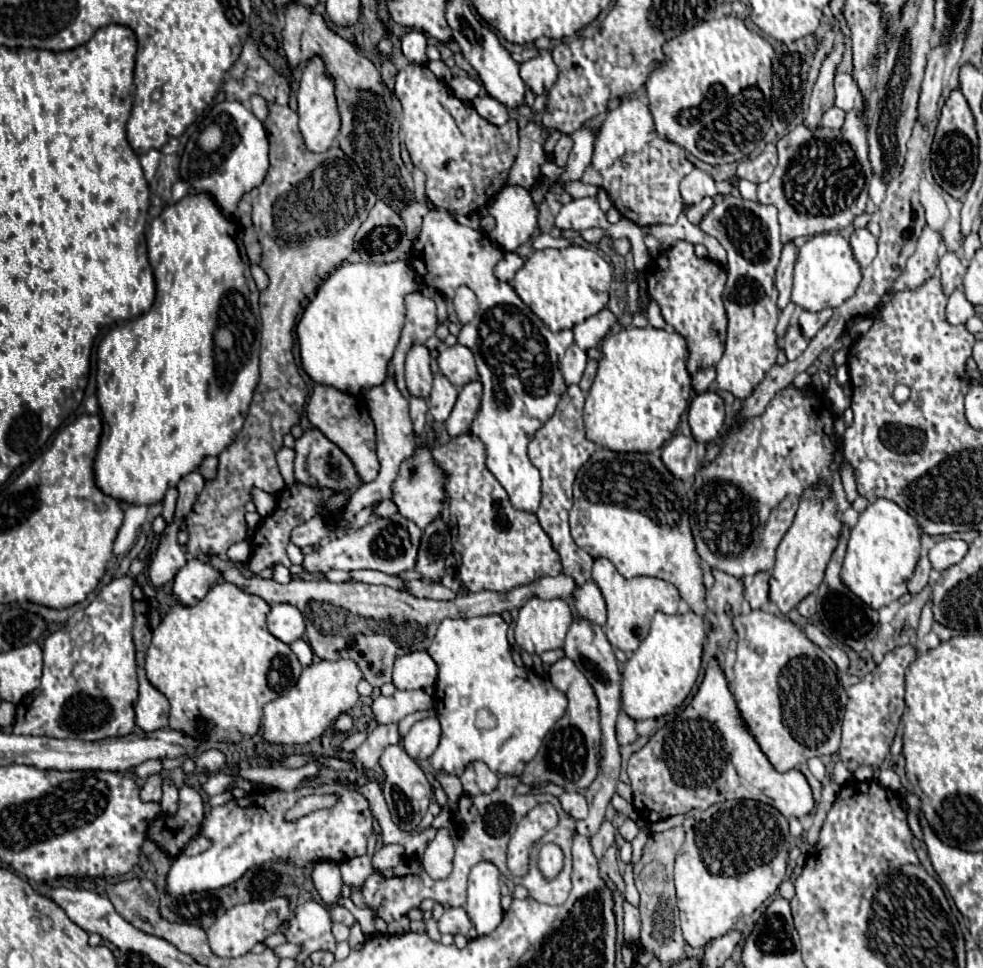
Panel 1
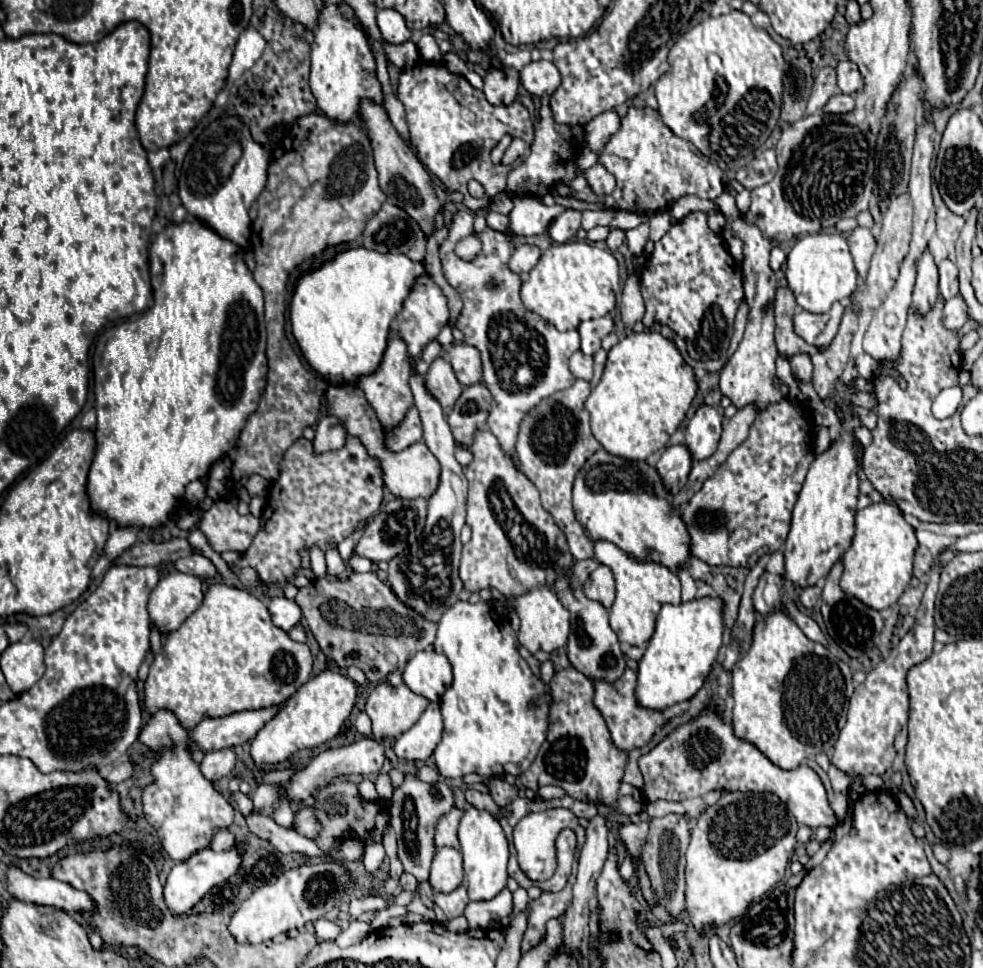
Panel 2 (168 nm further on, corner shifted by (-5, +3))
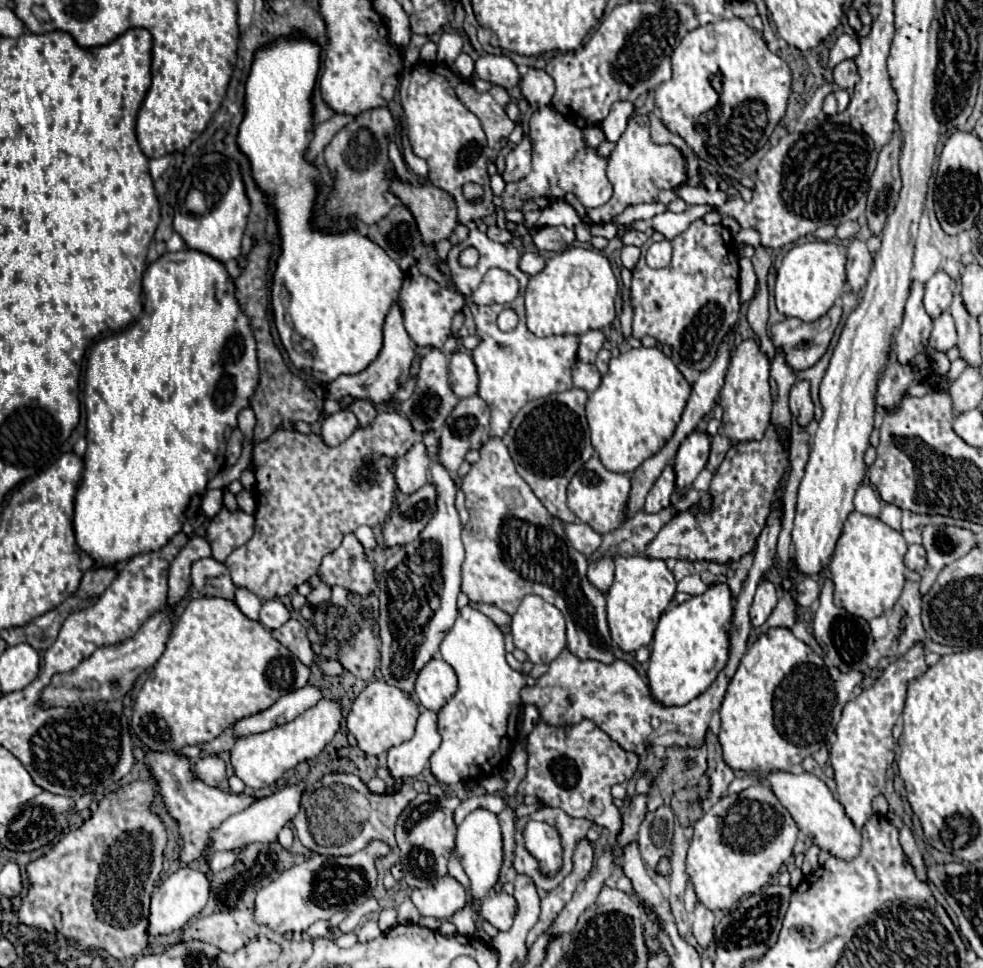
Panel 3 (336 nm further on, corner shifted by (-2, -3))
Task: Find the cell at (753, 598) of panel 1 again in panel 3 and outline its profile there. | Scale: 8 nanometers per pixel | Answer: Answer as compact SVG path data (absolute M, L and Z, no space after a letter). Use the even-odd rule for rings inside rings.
M763 580L755 592L755 600L751 606L751 624L755 628L765 624L775 606L777 606L777 588L769 580Z

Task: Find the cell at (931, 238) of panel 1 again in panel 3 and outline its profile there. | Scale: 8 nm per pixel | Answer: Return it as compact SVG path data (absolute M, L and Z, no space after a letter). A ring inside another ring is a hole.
M921 282L911 284L903 324L895 332L895 352L901 364L909 364L913 360L913 356L923 348L923 340L929 338L933 328L933 320L923 308L923 288L925 284Z

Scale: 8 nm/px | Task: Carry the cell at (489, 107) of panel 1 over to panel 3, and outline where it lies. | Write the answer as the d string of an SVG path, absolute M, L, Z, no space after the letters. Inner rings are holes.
M483 56L475 62L475 72L481 80L491 82L493 86L501 86L505 90L519 84L521 76L517 66L507 56Z

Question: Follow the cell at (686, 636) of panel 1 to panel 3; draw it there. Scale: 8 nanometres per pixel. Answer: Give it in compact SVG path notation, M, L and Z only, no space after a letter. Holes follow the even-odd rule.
M715 584L705 594L669 608L659 618L647 668L649 690L655 702L663 706L683 706L709 688L727 662L731 614L729 588L725 584Z

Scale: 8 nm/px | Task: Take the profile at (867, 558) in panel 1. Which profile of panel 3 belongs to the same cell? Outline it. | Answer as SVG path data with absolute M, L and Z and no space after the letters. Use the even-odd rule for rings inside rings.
M851 512L829 564L835 582L835 602L863 620L889 612L905 584L905 554L907 542L901 532L893 530L879 518Z

